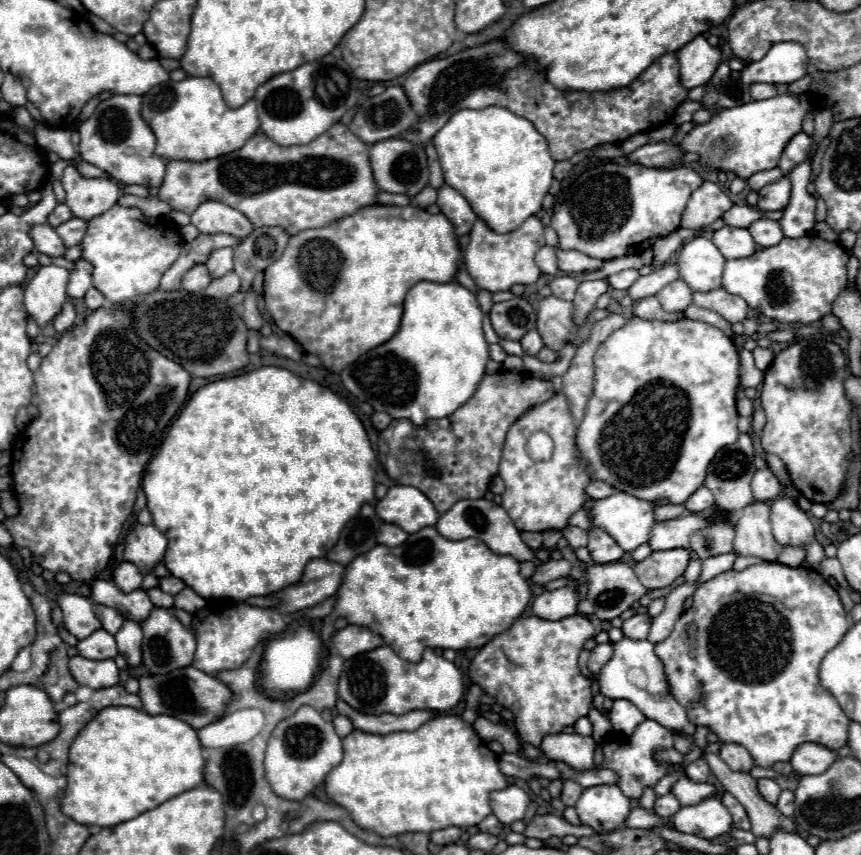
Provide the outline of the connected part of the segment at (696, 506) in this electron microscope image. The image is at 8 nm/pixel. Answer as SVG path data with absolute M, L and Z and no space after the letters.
M700 487L698 491L694 491L688 497L688 501L684 505L690 513L702 513L714 505L714 495L708 491L708 487Z

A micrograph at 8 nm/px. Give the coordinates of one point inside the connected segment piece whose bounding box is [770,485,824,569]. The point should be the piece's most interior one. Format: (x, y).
(790, 525)

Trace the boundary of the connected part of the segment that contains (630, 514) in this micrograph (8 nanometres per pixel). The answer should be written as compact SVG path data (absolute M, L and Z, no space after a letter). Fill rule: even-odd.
M614 493L608 499L598 499L592 505L592 527L604 527L612 539L624 549L634 551L648 541L654 515L652 503L636 499L628 493Z

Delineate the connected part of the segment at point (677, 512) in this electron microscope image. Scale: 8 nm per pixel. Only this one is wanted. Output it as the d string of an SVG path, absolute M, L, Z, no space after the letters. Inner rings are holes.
M658 505L654 507L654 515L656 515L656 521L666 521L666 519L676 519L684 513L684 505Z

